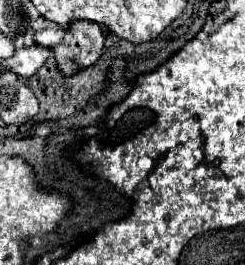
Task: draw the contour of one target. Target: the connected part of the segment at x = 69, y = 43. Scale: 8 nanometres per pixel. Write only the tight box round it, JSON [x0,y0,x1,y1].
[52,20,104,78]

